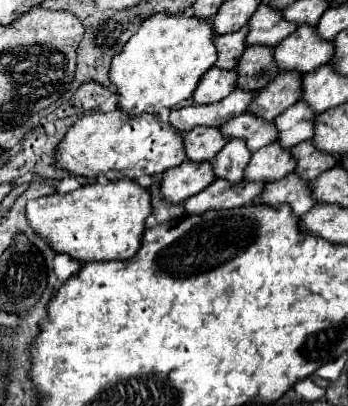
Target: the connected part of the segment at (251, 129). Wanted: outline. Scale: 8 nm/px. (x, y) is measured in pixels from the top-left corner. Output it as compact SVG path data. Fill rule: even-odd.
M246 111L242 115L236 115L226 125L222 125L220 131L226 137L242 137L242 139L246 139L250 151L258 151L260 147L270 145L278 137L274 121L264 121L256 113L250 113L250 111Z

